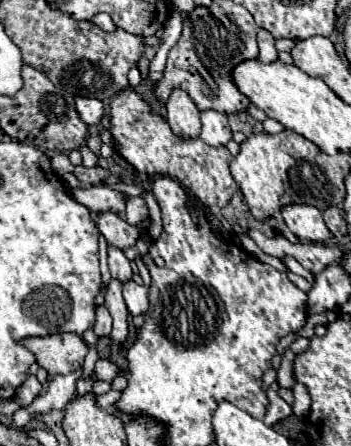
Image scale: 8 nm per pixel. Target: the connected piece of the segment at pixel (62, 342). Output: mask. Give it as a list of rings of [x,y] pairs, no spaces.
[[[71,332],[25,338],[21,344],[33,352],[37,364],[45,368],[51,376],[55,374],[69,374],[83,364],[87,354],[87,344],[81,336]]]

